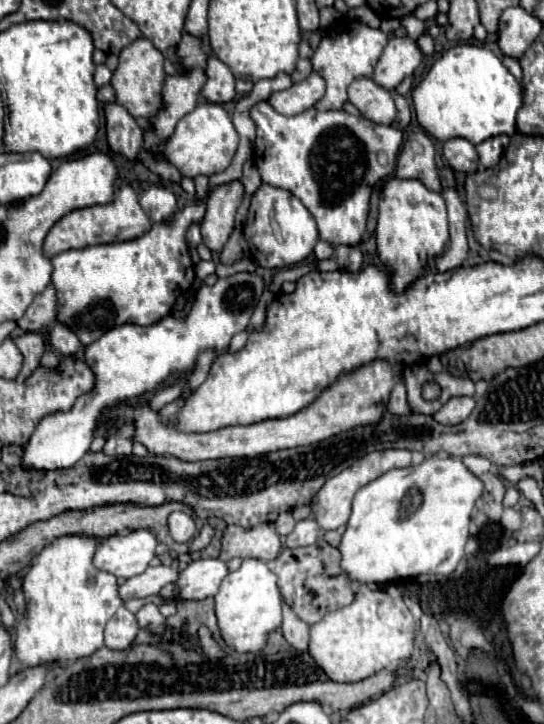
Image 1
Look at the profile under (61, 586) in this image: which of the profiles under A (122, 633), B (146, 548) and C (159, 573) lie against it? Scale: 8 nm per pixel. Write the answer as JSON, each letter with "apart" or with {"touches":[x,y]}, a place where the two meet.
{"A":{"touches":[108,621]},"B":{"touches":[101,568]},"C":{"touches":[119,594]}}

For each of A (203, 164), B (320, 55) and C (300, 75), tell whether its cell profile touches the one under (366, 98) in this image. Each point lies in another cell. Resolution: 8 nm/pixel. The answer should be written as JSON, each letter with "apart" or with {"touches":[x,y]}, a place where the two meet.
{"A":"apart","B":{"touches":[352,81]},"C":"apart"}

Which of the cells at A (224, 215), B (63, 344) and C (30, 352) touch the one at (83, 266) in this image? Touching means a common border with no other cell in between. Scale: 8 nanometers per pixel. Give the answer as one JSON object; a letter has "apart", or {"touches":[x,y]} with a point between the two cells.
{"A":{"touches":[206,208]},"B":{"touches":[72,330]},"C":"apart"}

